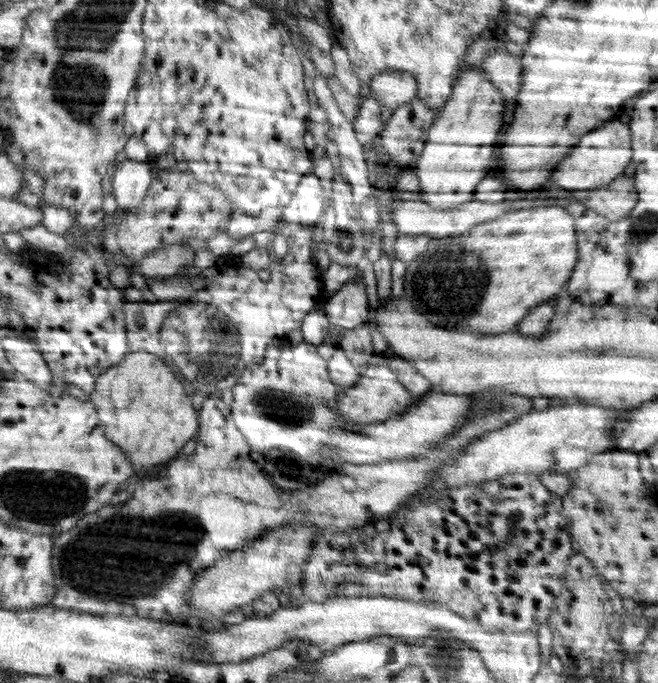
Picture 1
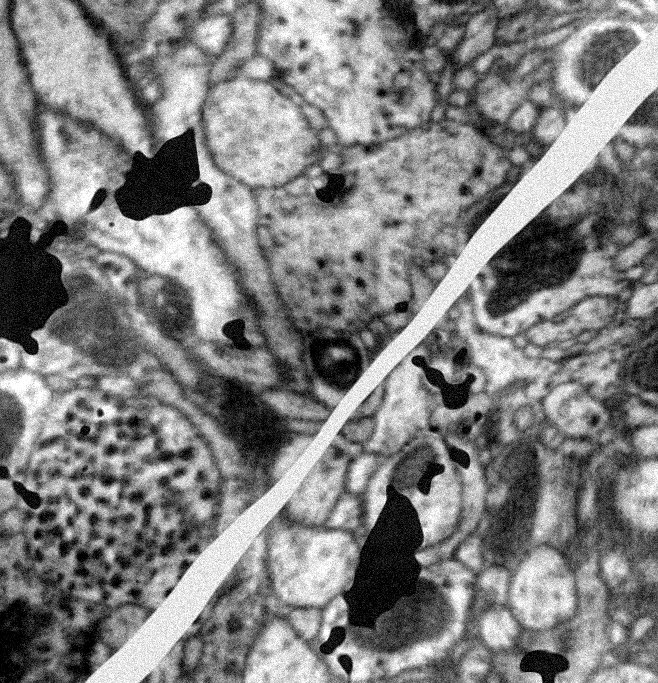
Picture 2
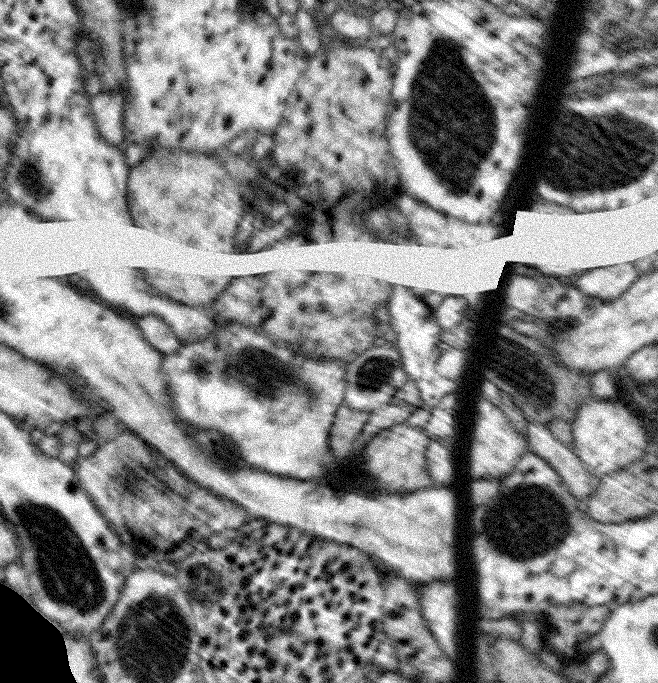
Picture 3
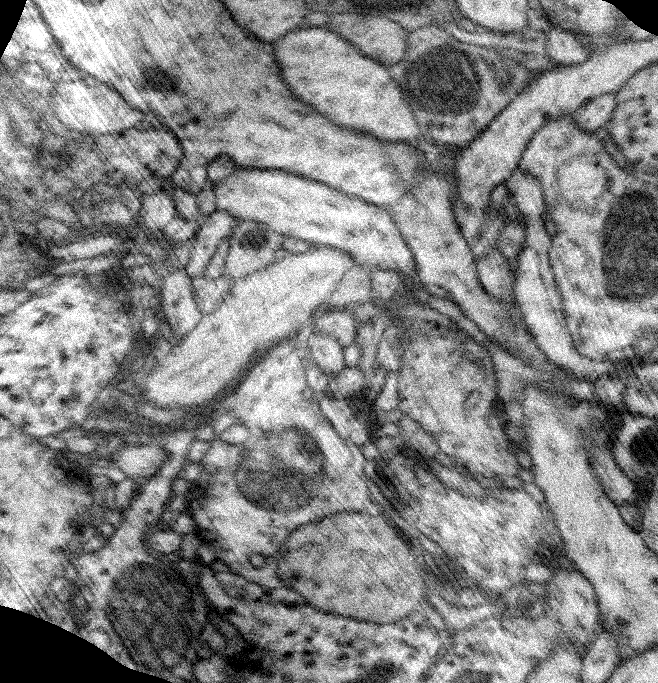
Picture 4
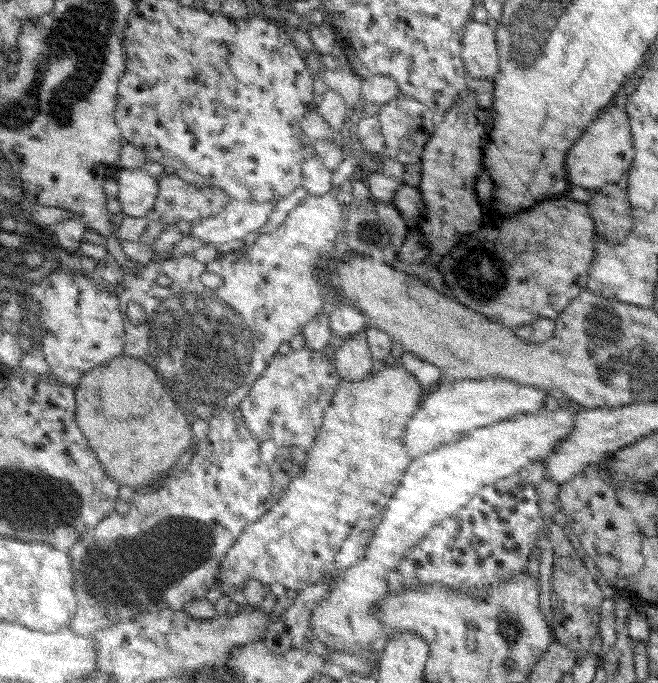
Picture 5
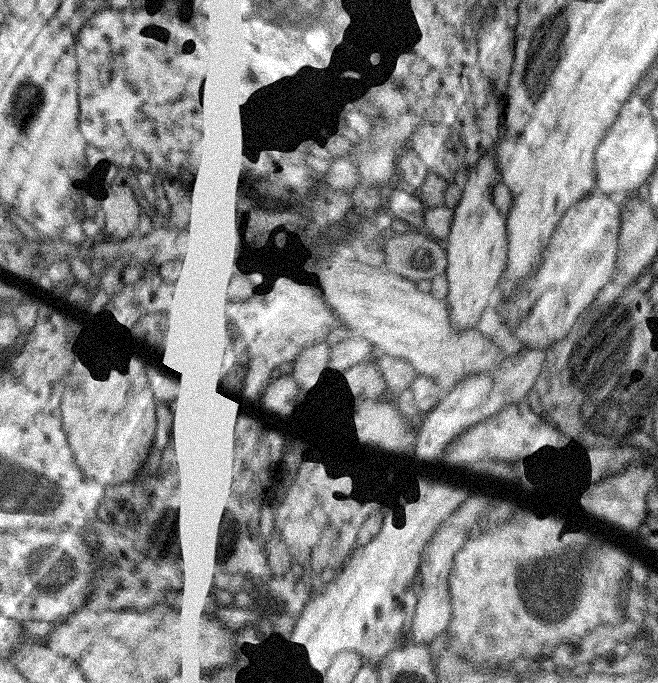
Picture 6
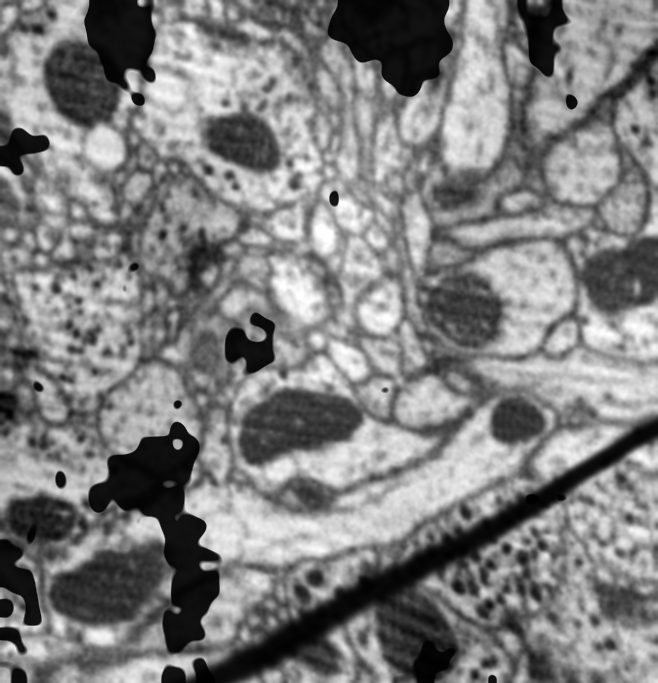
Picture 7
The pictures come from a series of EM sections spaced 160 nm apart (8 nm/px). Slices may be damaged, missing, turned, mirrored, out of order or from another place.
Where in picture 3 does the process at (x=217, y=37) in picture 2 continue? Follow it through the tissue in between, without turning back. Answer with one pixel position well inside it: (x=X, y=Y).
(x=108, y=109)

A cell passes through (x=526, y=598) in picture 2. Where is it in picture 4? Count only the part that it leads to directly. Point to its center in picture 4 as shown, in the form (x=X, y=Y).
(x=260, y=0)

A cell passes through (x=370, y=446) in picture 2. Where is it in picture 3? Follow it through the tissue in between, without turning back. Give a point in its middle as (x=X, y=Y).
(x=410, y=314)

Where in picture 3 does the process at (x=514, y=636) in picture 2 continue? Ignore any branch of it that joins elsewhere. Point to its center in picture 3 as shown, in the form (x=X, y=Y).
(x=544, y=445)

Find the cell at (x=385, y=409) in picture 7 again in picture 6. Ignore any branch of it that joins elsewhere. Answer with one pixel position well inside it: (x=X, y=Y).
(x=363, y=382)

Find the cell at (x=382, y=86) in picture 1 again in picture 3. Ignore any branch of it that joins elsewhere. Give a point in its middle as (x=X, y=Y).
(x=607, y=284)

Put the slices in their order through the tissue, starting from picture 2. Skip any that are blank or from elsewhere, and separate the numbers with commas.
2, 3, 7, 1, 5, 6, 4

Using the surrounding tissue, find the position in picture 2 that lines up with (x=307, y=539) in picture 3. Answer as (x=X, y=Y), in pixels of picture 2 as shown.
(x=197, y=437)

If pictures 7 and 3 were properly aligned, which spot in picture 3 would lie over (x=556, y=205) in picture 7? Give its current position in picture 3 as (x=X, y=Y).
(x=569, y=446)

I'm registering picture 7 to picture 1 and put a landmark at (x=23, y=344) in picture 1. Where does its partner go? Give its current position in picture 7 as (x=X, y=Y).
(x=40, y=362)

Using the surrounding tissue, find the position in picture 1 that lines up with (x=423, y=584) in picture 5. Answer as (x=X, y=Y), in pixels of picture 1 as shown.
(x=430, y=590)

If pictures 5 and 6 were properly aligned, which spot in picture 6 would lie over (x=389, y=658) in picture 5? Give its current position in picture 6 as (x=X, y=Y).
(x=402, y=644)

